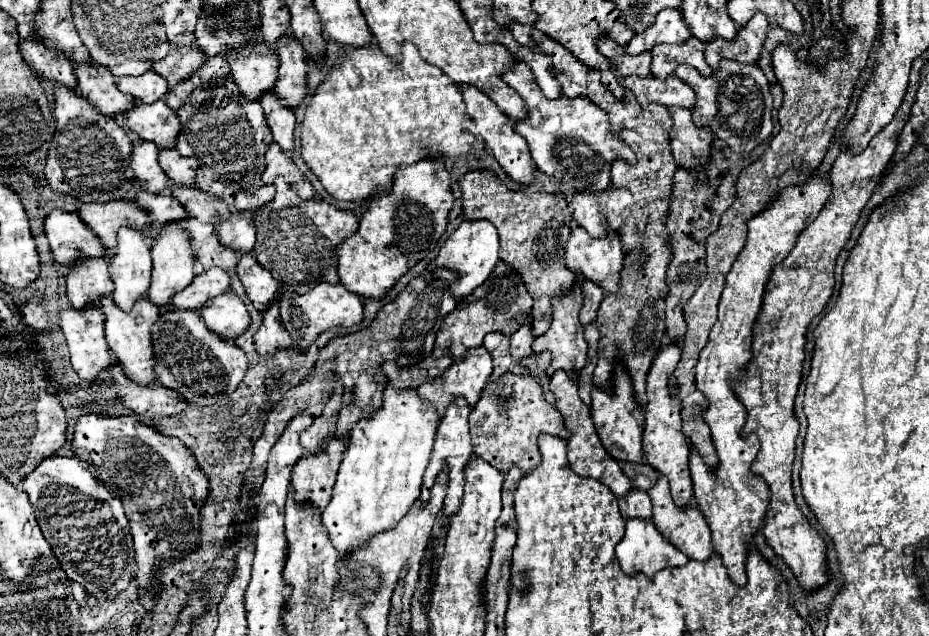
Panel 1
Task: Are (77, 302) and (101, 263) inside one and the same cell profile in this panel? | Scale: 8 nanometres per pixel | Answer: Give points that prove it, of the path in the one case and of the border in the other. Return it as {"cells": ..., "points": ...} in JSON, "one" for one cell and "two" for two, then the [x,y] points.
{"cells":"one","points":[[77,286]]}

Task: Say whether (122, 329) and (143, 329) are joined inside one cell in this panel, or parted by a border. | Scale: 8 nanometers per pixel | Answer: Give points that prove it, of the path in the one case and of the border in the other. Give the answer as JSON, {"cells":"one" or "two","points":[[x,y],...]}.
{"cells":"one","points":[[132,328]]}

